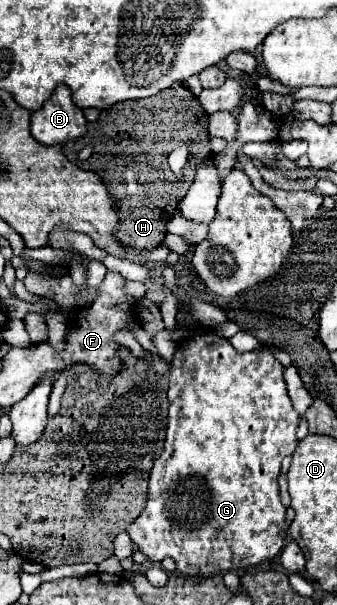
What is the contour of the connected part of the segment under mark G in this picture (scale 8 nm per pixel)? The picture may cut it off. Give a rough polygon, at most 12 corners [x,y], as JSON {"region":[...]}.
{"region":[[177,344],[127,528],[185,576],[273,560],[297,446],[273,346]]}

